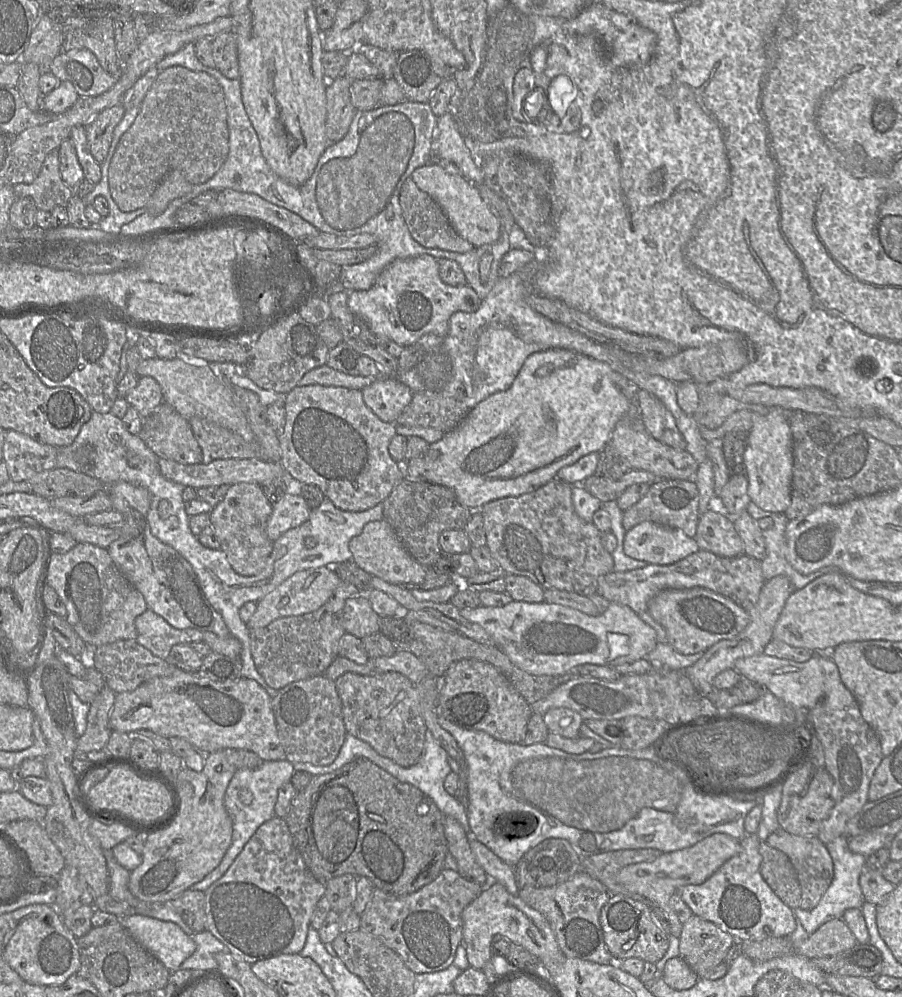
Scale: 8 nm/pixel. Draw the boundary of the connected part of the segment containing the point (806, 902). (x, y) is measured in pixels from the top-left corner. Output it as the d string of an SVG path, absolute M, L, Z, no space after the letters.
M781 828L770 834L766 839L766 843L771 847L782 851L790 859L797 873L801 888L801 901L799 907L804 910L814 909L829 888L834 876L833 861L826 845L822 843L817 836L793 835Z

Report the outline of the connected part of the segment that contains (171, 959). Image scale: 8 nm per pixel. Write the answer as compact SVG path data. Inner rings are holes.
M128 915L121 922L134 940L171 973L196 950L193 939L173 922L144 915Z

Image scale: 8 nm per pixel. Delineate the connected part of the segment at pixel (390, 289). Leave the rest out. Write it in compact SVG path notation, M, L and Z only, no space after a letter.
M428 254L396 259L378 275L370 289L348 293L350 310L368 325L375 336L387 337L403 347L417 342L425 334L447 335L452 314L474 312L481 302L470 286L445 283L439 275L439 260Z

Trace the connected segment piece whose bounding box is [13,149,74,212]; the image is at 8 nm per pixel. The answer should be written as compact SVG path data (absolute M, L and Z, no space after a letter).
M54 149L46 156L39 175L32 183L19 183L13 186L16 198L32 198L39 210L49 212L56 206L67 206L74 195L74 190L63 182L59 164L59 149Z

